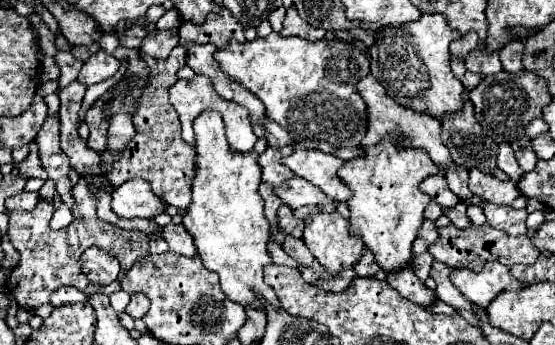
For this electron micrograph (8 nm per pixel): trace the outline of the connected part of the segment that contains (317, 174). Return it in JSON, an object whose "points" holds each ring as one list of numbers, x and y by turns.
{"points":[[296,149,292,155,284,157,282,163,294,171,294,175,314,183,320,187,330,199,336,201,348,201,352,191,342,183,338,177,338,169,344,165,342,159,330,153,320,151,308,151,308,149]]}

